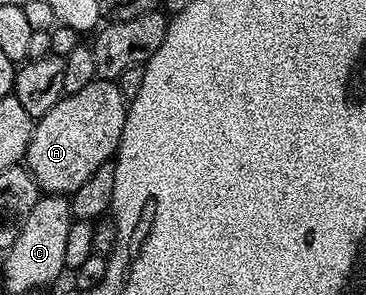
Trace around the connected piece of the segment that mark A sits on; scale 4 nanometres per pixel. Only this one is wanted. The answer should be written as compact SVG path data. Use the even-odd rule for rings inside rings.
M97 79L89 83L89 87L81 87L81 91L69 93L61 100L49 107L43 117L35 122L37 135L31 136L31 142L27 148L25 168L31 172L35 182L39 184L44 194L57 193L70 195L97 171L97 167L108 164L119 150L121 143L121 131L125 131L125 119L127 118L128 98L123 98L123 93L118 89L116 82L111 79Z

